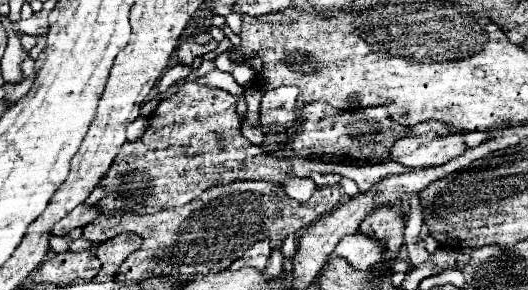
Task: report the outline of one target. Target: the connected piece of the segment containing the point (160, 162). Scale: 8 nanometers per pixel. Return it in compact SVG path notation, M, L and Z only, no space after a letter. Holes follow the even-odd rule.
M191 80L183 84L183 88L165 98L157 110L149 118L149 126L145 134L133 142L125 142L119 150L115 162L103 176L99 186L105 190L105 196L95 202L101 214L121 214L121 212L135 212L135 214L151 214L171 206L183 206L197 198L203 190L217 186L217 184L231 184L237 180L267 180L271 184L283 186L287 176L293 176L293 166L287 160L279 160L273 156L247 156L247 152L258 152L258 146L252 145L241 134L241 118L237 116L237 98L209 86L199 86ZM225 140L225 150L217 148L217 142Z

